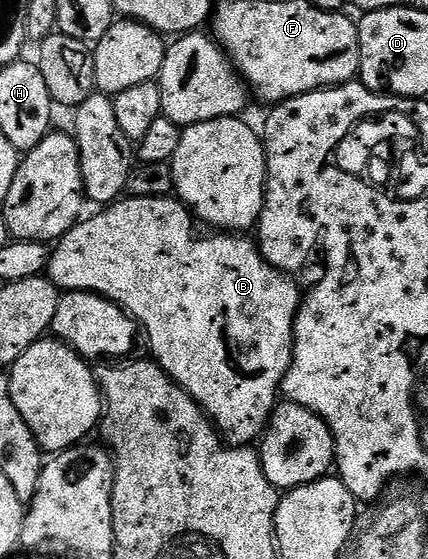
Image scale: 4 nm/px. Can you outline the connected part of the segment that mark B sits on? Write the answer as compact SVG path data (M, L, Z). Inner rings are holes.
M123 197L100 211L100 215L76 223L54 244L46 278L60 292L93 291L119 304L132 315L146 338L151 338L154 362L197 401L220 436L233 447L254 444L254 439L256 442L267 430L291 364L295 314L301 302L301 290L291 280L294 278L268 265L258 246L247 237L215 233L212 239L195 239L193 216L178 198Z

